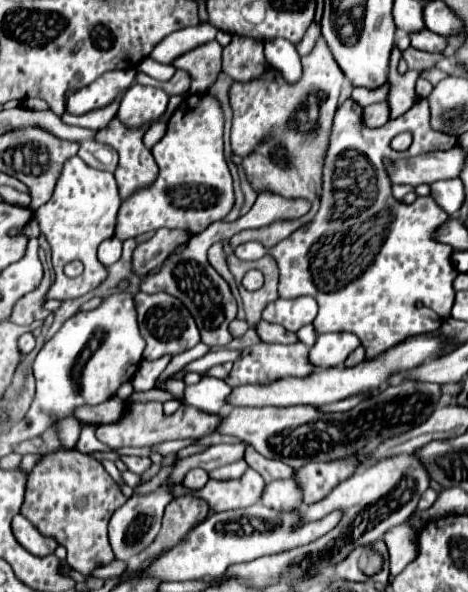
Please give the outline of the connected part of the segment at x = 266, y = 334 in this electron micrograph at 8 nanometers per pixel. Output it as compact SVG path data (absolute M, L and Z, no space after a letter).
M260 320L254 328L256 328L256 334L258 334L258 338L260 338L262 342L292 344L292 342L298 340L296 334L292 334L292 332L288 332L288 330L284 330L284 328L280 328L278 324L270 324L270 322L264 322L264 320Z

